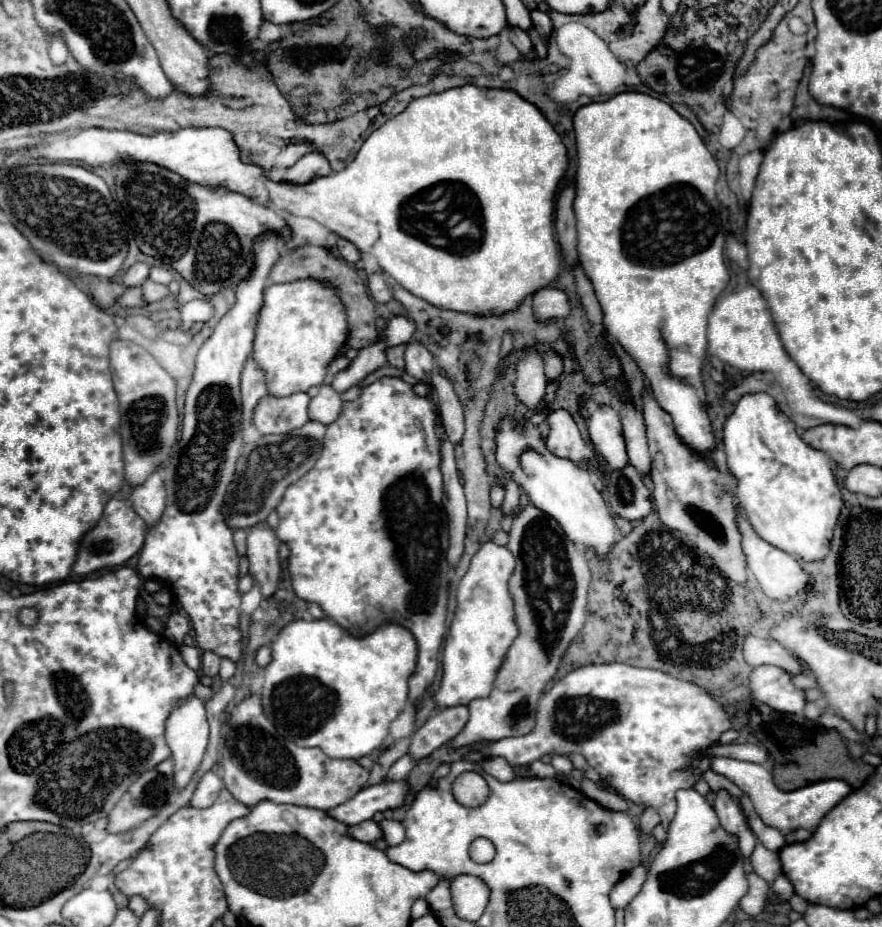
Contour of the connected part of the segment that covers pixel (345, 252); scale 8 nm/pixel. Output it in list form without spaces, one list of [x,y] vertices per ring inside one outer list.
[[[339,238],[339,240],[337,240],[337,248],[339,248],[341,258],[347,260],[347,262],[351,262],[351,264],[355,264],[355,262],[361,258],[361,252],[355,248],[355,244],[351,244],[351,242],[345,240],[345,238]]]

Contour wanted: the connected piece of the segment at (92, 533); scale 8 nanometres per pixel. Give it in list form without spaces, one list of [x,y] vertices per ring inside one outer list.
[[[111,498],[105,504],[103,516],[99,520],[99,524],[95,524],[95,528],[91,528],[79,542],[79,550],[77,550],[77,560],[73,564],[73,572],[79,576],[87,576],[99,570],[111,570],[111,568],[119,568],[123,566],[131,556],[135,556],[145,540],[145,522],[137,516],[137,512],[123,500]]]

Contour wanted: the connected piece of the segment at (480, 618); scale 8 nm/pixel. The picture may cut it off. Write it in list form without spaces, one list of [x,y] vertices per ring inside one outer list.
[[[485,542],[473,556],[469,572],[457,588],[457,610],[451,622],[443,648],[443,680],[435,694],[437,706],[469,704],[475,698],[485,698],[493,690],[499,666],[505,660],[507,648],[513,644],[519,628],[515,628],[515,610],[509,592],[509,578],[515,570],[515,558],[505,546]]]

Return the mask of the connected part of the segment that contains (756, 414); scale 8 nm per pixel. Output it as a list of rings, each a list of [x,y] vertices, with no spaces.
[[[747,394],[735,406],[735,412],[725,422],[723,434],[727,468],[739,480],[737,484],[737,500],[753,530],[771,546],[803,560],[815,562],[827,556],[831,550],[831,536],[837,524],[837,518],[843,508],[841,486],[835,480],[831,460],[825,452],[807,446],[799,434],[797,426],[787,420],[785,414],[777,408],[775,400],[767,394]]]

